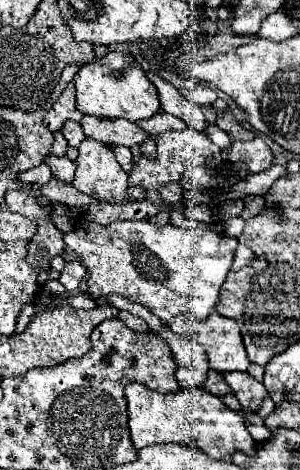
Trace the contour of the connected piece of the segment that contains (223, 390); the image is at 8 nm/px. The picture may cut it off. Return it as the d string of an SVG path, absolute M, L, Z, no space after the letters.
M214 370L208 372L208 378L206 378L206 382L204 382L204 390L212 392L212 394L216 394L216 396L226 396L226 394L230 392L228 384L222 380L222 374L216 374Z

